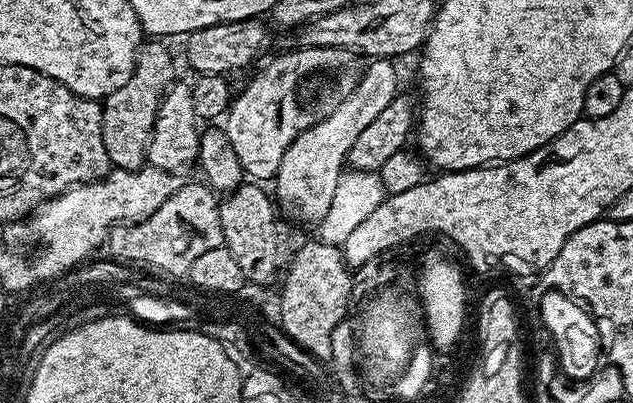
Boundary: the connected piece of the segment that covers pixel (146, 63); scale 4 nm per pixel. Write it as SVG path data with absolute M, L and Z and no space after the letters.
M144 42L135 58L135 67L124 79L121 89L102 100L105 153L109 153L112 168L120 171L140 171L148 162L147 150L151 134L155 132L159 103L167 94L167 88L176 82L175 59L163 43L166 42Z

